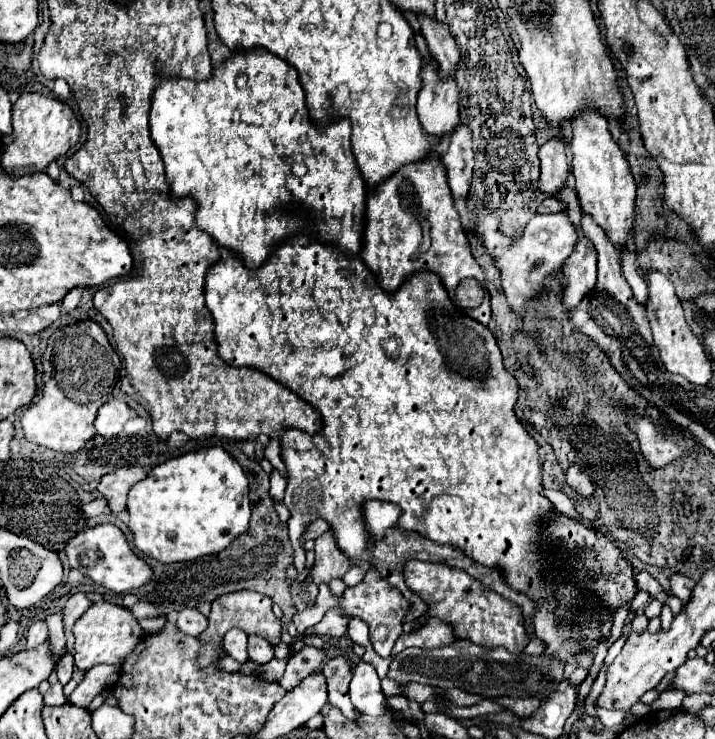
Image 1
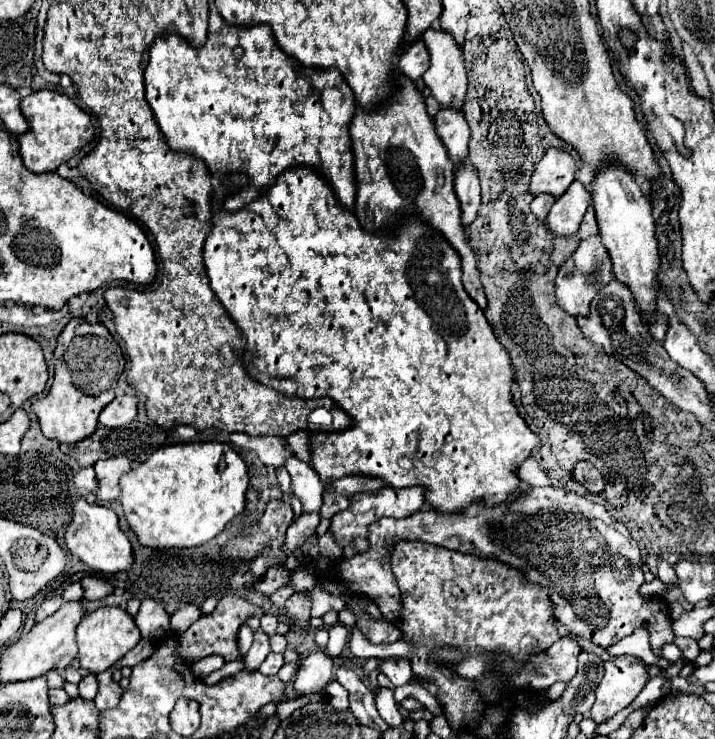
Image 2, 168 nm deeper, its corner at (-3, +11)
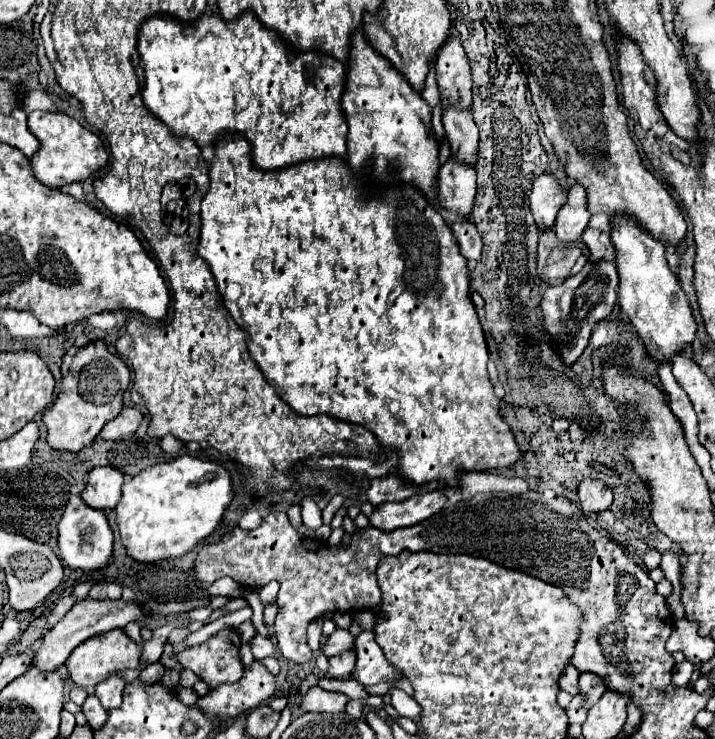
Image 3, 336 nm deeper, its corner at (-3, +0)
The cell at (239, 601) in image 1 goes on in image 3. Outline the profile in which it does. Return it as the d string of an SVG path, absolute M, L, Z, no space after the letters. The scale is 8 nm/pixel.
M225 627L201 645L193 645L177 653L177 661L183 669L191 669L209 687L221 683L235 683L243 675L243 663L239 657L241 637L237 629Z

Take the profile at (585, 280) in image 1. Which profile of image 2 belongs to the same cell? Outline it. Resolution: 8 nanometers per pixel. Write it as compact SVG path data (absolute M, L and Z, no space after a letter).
M591 236L587 240L579 242L579 248L573 252L573 256L559 268L559 274L555 278L555 296L557 296L557 304L563 312L567 312L569 316L577 318L577 316L589 316L589 304L593 300L593 296L597 296L599 288L609 284L609 280L613 278L613 266L611 266L611 258L607 248L603 246L599 236Z

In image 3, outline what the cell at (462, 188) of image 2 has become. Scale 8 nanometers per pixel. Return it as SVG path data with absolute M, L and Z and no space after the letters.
M457 219L451 225L451 231L453 231L455 239L459 241L459 247L461 247L461 253L465 259L469 259L469 261L481 259L481 235L471 219Z

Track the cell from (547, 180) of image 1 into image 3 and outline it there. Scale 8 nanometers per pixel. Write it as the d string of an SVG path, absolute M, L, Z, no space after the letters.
M543 173L539 179L535 179L529 197L529 207L539 229L553 227L555 217L565 203L567 203L567 189L561 187L553 175Z

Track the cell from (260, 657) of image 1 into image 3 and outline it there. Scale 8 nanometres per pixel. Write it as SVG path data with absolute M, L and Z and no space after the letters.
M253 661L249 667L245 667L245 673L237 683L223 683L211 689L197 701L197 705L207 715L221 715L221 719L227 721L263 705L263 701L269 701L273 691L275 677L261 661Z

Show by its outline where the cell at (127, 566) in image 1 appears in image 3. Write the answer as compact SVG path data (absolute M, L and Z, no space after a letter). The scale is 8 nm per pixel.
M73 495L65 507L65 513L59 521L59 557L71 569L83 569L87 573L103 569L111 563L113 557L113 531L103 511L91 509L83 503L79 495Z

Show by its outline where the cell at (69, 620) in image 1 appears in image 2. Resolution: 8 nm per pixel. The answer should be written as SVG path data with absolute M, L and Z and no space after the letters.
M85 576L81 580L83 590L85 590L85 600L99 600L105 598L109 594L113 594L113 584L107 582L105 578L97 578L97 576Z

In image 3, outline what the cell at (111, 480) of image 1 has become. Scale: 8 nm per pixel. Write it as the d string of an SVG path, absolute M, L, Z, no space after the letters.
M95 467L89 473L89 483L81 497L93 509L113 509L121 499L121 485L121 471L113 467Z

